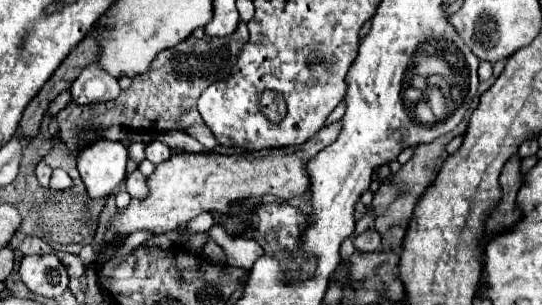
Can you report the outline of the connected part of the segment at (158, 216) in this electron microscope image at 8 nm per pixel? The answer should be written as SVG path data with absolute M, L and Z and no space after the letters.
M341 121L323 127L301 147L285 149L263 149L243 155L201 155L201 153L179 153L171 155L169 161L157 165L149 177L151 195L143 201L131 201L131 205L117 213L111 221L111 231L127 237L137 229L149 229L155 233L167 233L185 225L203 211L227 213L233 201L241 201L257 195L277 195L279 199L291 199L309 191L309 177L305 177L305 161L315 157L321 149L331 145L341 133Z

